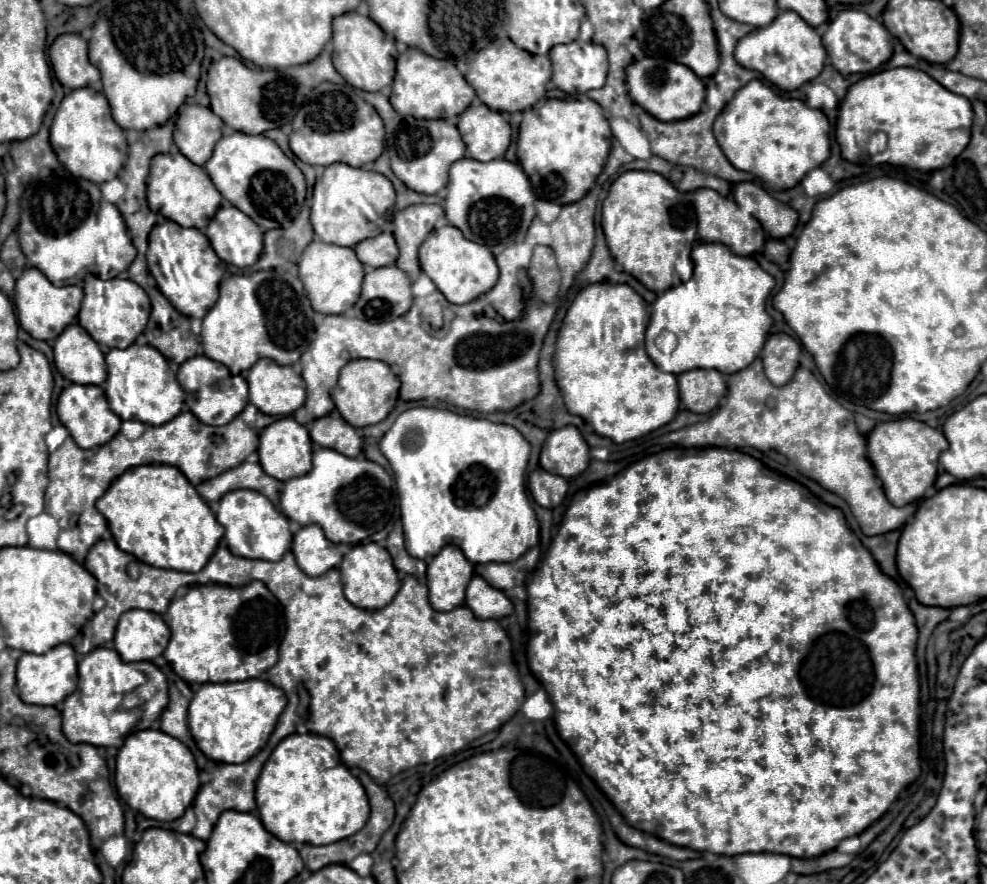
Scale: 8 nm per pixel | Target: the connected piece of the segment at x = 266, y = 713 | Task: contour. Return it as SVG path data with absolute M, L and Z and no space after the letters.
M269 681L203 683L189 705L189 729L205 757L221 763L245 763L267 743L285 705L285 693Z

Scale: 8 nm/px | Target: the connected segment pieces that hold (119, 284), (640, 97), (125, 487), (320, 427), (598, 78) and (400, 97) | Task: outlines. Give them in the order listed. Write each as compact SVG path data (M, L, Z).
M87 275L83 281L83 303L81 303L81 311L79 311L79 325L85 327L85 331L89 331L89 335L101 345L107 347L117 347L117 349L125 349L129 347L135 337L145 329L147 319L149 319L149 311L151 311L151 303L147 293L133 281L129 279L109 279L109 281L101 281L95 275Z
M643 57L627 67L627 87L633 103L643 107L649 115L659 121L679 121L695 115L705 99L705 87L701 79L689 71L689 67L675 61L659 61L653 57Z
M141 465L125 471L111 483L105 495L97 499L97 509L107 519L115 543L125 553L135 555L139 561L147 565L163 569L191 571L191 573L199 571L213 555L225 531L217 523L209 505L201 499L201 495L197 495L197 489L187 481L187 477L177 467L171 465Z
M325 415L321 419L315 419L309 429L309 435L311 435L313 443L317 443L321 447L335 449L343 455L357 457L361 453L361 437L341 417Z
M573 41L567 45L555 45L549 51L553 63L553 85L569 95L587 93L605 85L609 69L607 51L597 43Z
M407 49L403 55L399 55L393 93L389 97L397 113L413 115L415 119L451 119L461 115L473 99L475 91L457 71L455 61L433 59L431 55L425 55L419 49Z

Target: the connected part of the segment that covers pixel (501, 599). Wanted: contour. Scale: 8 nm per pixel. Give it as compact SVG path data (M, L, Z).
M475 575L467 587L467 607L477 619L503 619L513 613L513 603L503 591L489 587L485 579Z

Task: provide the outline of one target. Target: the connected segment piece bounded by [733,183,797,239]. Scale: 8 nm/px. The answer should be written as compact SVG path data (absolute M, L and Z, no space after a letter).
M737 183L733 199L743 211L749 211L773 239L785 239L797 225L797 211L773 199L757 183Z

